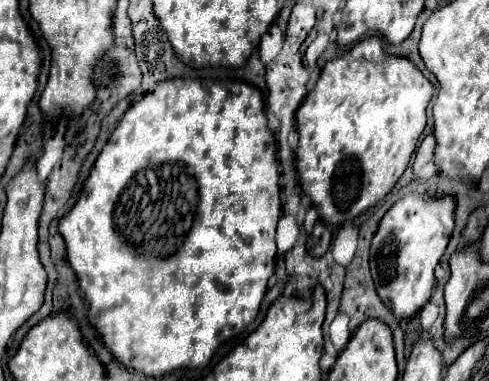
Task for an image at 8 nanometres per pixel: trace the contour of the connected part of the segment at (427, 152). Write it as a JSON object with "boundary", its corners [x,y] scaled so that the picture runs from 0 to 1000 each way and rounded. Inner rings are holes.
{"boundary":[[[875,360],[855,386],[851,423],[847,423],[847,470],[875,475],[892,454],[896,449],[892,449],[892,433],[888,433],[888,360]]]}

